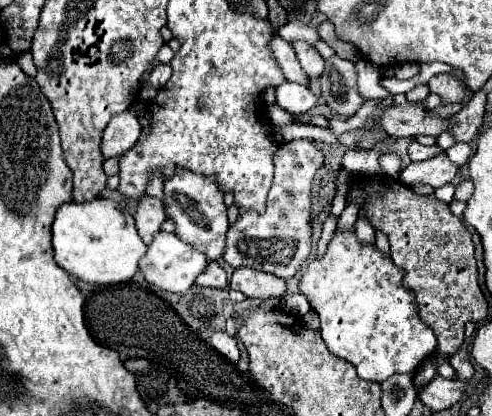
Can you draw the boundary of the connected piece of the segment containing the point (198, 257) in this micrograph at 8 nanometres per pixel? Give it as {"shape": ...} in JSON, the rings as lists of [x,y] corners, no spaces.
{"shape":[[[157,231],[155,241],[151,241],[147,253],[143,255],[143,261],[139,261],[139,269],[151,285],[171,291],[171,293],[185,293],[195,283],[195,277],[207,267],[207,263],[209,263],[207,257],[195,247],[183,243],[173,233]]]}

